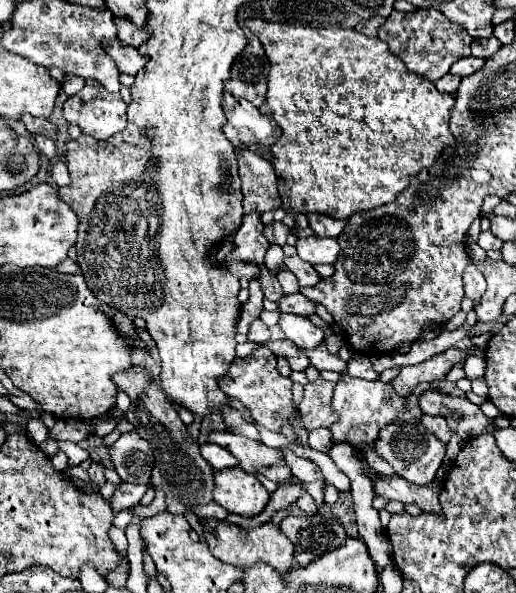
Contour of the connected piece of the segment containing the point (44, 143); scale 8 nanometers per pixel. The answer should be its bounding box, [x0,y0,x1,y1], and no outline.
[35,135,57,161]

